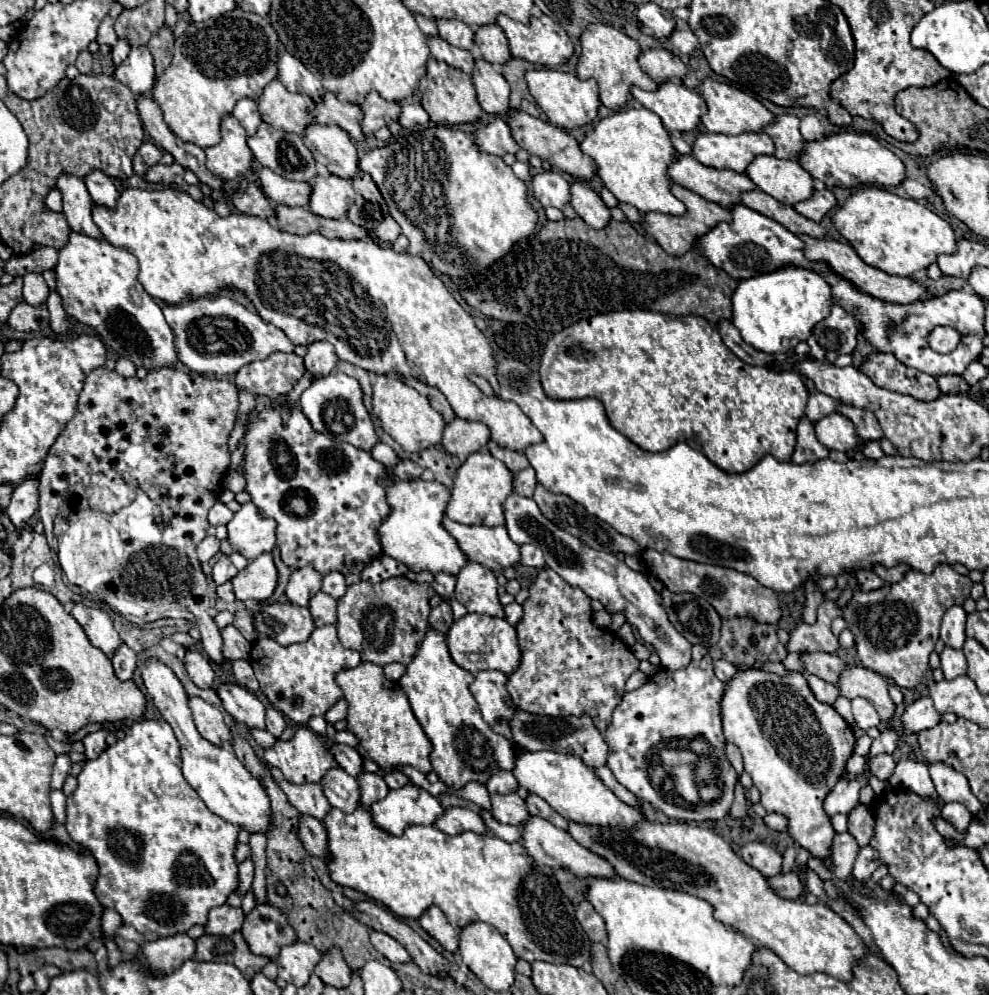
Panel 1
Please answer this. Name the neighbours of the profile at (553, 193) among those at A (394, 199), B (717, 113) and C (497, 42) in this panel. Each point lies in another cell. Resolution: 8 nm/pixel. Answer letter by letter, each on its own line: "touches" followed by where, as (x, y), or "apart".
A: touches (529, 189)
B: apart
C: apart

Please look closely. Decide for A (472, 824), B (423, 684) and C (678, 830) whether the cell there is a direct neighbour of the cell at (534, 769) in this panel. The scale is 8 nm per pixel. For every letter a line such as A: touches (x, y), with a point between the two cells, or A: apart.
A: apart
B: touches (513, 760)
C: touches (605, 825)

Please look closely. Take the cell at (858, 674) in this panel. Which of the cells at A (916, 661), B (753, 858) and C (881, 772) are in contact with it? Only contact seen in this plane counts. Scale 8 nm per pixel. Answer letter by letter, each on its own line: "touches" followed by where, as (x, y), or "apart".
A: touches (874, 671)
B: apart
C: apart

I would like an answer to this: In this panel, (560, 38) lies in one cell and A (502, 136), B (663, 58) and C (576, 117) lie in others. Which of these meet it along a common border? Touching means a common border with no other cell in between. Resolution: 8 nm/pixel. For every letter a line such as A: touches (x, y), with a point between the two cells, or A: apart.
A: apart
B: apart
C: touches (550, 67)

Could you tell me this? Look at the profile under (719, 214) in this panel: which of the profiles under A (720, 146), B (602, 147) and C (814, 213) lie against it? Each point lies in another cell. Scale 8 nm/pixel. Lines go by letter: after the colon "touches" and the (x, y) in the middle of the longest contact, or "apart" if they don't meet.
A: apart
B: touches (670, 213)
C: apart

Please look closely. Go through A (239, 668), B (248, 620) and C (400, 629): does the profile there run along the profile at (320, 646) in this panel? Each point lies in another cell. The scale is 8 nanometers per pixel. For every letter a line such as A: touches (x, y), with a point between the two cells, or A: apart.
A: touches (254, 675)
B: touches (283, 645)
C: touches (344, 646)

